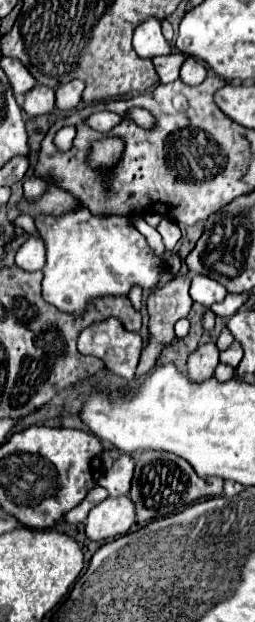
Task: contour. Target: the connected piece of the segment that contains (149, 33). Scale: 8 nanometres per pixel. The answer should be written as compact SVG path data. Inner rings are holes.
M157 18L145 20L133 34L133 50L141 58L155 58L171 54L171 44L161 34L161 22Z

